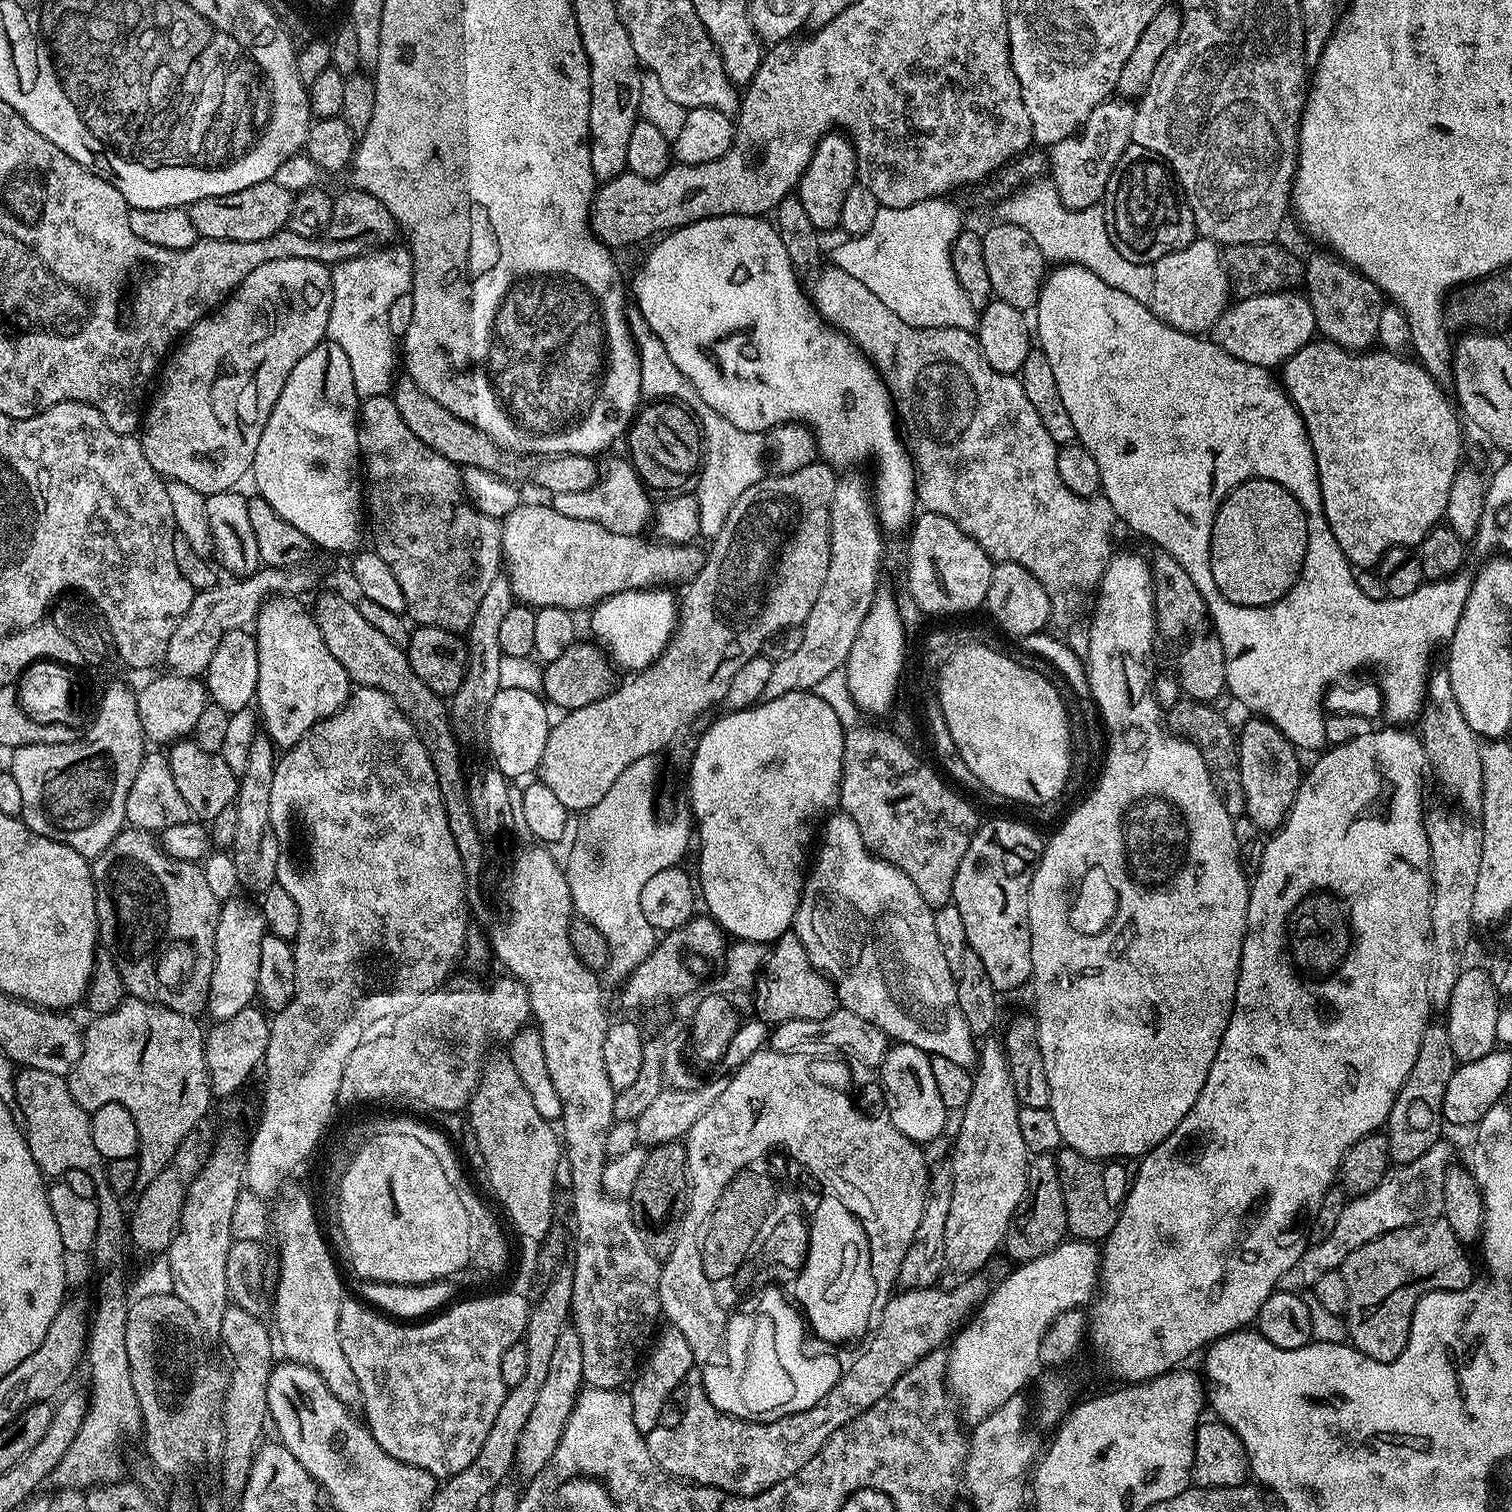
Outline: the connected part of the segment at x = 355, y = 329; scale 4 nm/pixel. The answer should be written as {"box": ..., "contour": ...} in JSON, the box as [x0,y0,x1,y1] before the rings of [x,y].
{"box":[327,246,412,398],"contour":[[[385,246],[364,256],[341,260],[332,268],[332,305],[328,315],[327,339],[346,350],[346,358],[350,358],[350,374],[354,374],[354,390],[361,398],[385,395],[393,387],[394,377],[397,375],[398,348],[397,345],[396,348],[392,345],[395,343],[388,325],[388,311],[394,298],[411,293],[412,254],[407,247],[396,247]]]}

